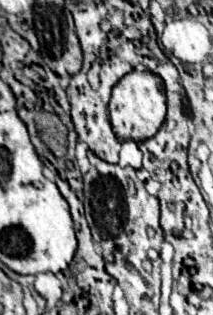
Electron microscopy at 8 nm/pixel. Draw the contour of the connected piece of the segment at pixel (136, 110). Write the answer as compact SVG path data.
M130 71L112 89L110 125L112 125L112 131L118 139L136 141L136 143L146 141L156 135L164 117L166 117L166 93L162 89L162 81L158 81L158 77L154 77L154 73Z

